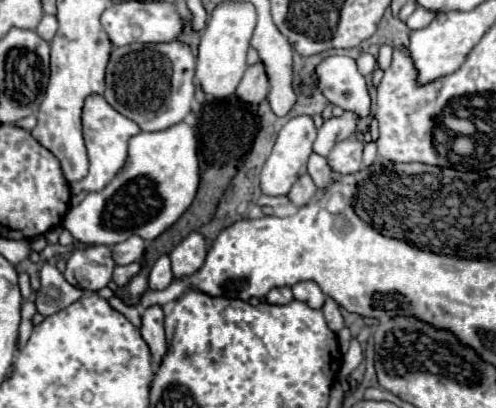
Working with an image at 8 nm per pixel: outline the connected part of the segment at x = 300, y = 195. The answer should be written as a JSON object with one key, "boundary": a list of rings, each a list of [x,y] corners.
{"boundary":[[[303,174],[303,176],[295,182],[295,186],[291,188],[289,198],[291,198],[291,202],[293,202],[295,206],[305,206],[309,200],[313,200],[315,190],[317,190],[317,186],[313,184],[311,176],[309,176],[309,174]]]}

